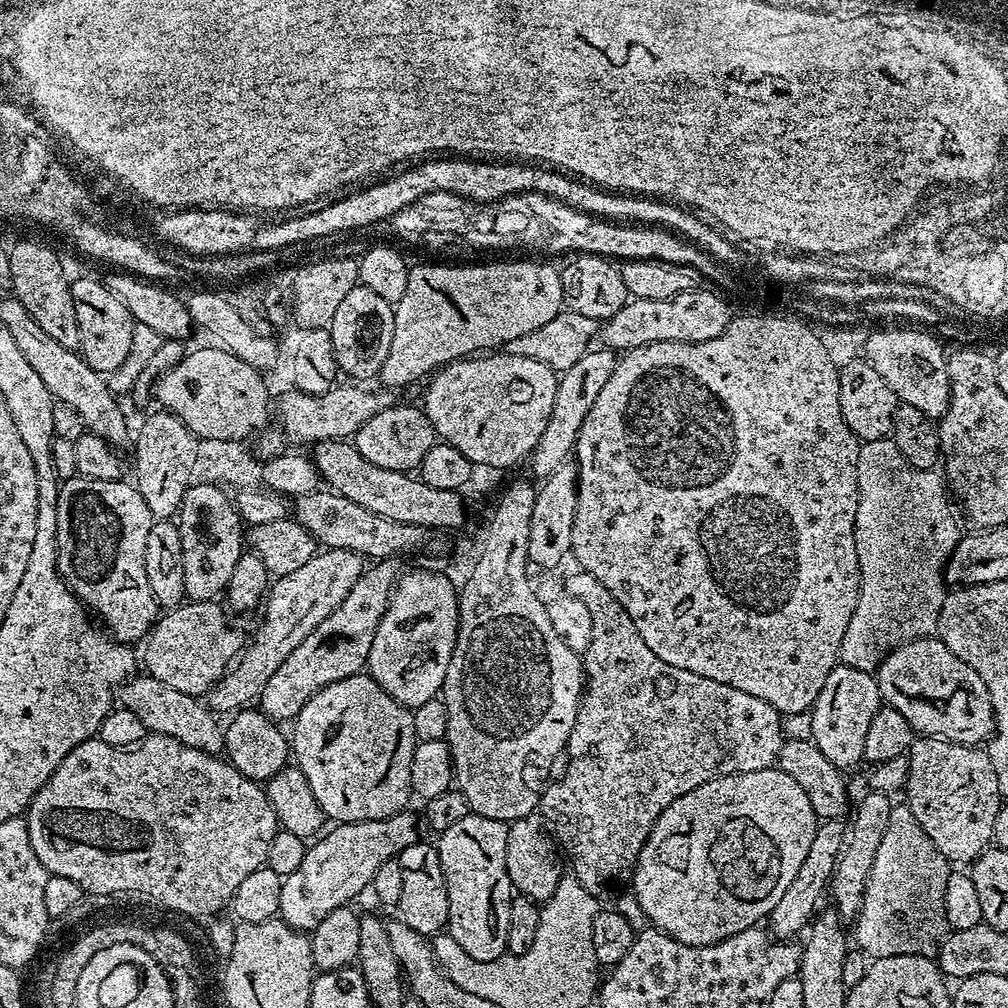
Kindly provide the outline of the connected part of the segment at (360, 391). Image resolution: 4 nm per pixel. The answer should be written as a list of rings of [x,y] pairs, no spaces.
[[[333,386],[328,391],[311,396],[305,392],[288,390],[280,400],[280,405],[274,408],[274,416],[280,419],[284,427],[284,436],[289,440],[289,445],[309,444],[315,446],[321,442],[344,442],[355,437],[356,431],[374,414],[383,408],[393,407],[393,393],[388,390],[371,392],[368,388],[339,388]]]

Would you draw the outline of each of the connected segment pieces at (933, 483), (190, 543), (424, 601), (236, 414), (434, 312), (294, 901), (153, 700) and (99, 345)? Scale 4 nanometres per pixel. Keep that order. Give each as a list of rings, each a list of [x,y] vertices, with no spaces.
[[[890,438],[883,440],[866,440],[857,447],[856,450],[856,507],[852,517],[852,537],[856,543],[856,575],[858,583],[856,585],[856,605],[852,611],[850,622],[846,626],[844,633],[840,636],[838,645],[839,663],[848,664],[851,668],[862,668],[872,670],[878,664],[878,652],[876,656],[876,635],[881,632],[882,635],[888,636],[892,632],[892,628],[900,628],[901,637],[912,638],[917,635],[915,624],[916,620],[920,620],[923,616],[931,617],[938,608],[938,597],[941,595],[942,589],[942,569],[944,561],[952,552],[953,546],[956,545],[958,539],[958,531],[956,532],[956,524],[952,521],[952,512],[948,509],[949,497],[946,495],[946,484],[942,479],[941,473],[936,470],[926,468],[912,468],[904,459],[898,450],[898,446]]]
[[[193,483],[184,492],[178,513],[180,566],[184,595],[192,602],[212,602],[225,591],[227,582],[242,553],[242,521],[223,487]]]
[[[408,572],[403,576],[389,591],[384,613],[372,634],[366,672],[372,675],[371,683],[413,710],[437,699],[443,689],[448,655],[456,641],[458,592],[436,572]]]
[[[198,348],[160,376],[155,383],[154,396],[193,436],[244,442],[267,422],[268,416],[270,420],[268,388],[263,378],[259,371],[239,361],[234,354]]]
[[[500,260],[497,264],[468,264],[465,268],[451,268],[448,264],[420,264],[409,267],[408,281],[404,287],[404,293],[400,300],[395,301],[394,308],[396,313],[392,316],[392,337],[387,337],[386,347],[383,349],[384,361],[380,364],[380,380],[385,389],[397,390],[404,388],[407,384],[415,382],[419,376],[425,377],[436,369],[448,364],[451,360],[462,360],[473,354],[483,353],[485,350],[496,350],[510,338],[519,338],[521,334],[528,333],[529,330],[535,330],[538,326],[543,326],[545,322],[550,322],[558,311],[558,285],[556,282],[557,269],[551,268],[548,264],[539,264],[536,260]]]
[[[397,810],[381,820],[359,820],[353,824],[340,822],[332,829],[329,827],[315,841],[317,844],[305,851],[298,870],[281,879],[277,904],[279,919],[291,928],[311,930],[326,914],[330,914],[330,910],[343,908],[352,902],[348,900],[354,899],[367,884],[369,887],[373,883],[377,869],[387,860],[399,857],[406,846],[417,843],[416,820],[404,811]]]
[[[147,674],[133,675],[119,686],[118,700],[130,710],[130,714],[138,717],[138,722],[142,722],[149,733],[169,736],[202,752],[216,754],[224,747],[221,721],[216,721],[219,719],[197,697],[182,694],[182,690],[173,690],[171,686],[158,682],[158,678]]]
[[[84,276],[81,280],[73,279],[70,287],[74,298],[74,318],[78,318],[80,355],[95,372],[119,373],[130,354],[130,334],[134,323],[130,310],[106,291],[99,278],[92,277],[91,280]]]

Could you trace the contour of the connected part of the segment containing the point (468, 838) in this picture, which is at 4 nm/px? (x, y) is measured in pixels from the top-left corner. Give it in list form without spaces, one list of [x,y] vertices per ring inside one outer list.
[[[469,814],[463,816],[458,822],[454,822],[448,828],[443,829],[439,833],[440,844],[435,845],[436,855],[440,857],[440,873],[444,876],[444,890],[446,893],[446,932],[452,935],[452,940],[457,945],[455,946],[459,951],[470,954],[470,958],[475,960],[495,960],[497,956],[501,955],[502,944],[496,941],[496,900],[500,900],[504,896],[503,884],[507,883],[507,873],[504,871],[505,858],[505,844],[508,837],[508,824],[503,820],[491,820],[485,816],[477,816]]]

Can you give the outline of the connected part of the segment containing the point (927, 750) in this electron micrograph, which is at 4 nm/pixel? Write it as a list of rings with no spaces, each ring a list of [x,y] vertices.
[[[920,736],[913,739],[907,753],[908,776],[902,785],[902,792],[908,795],[906,805],[917,819],[918,826],[944,860],[974,860],[992,840],[994,814],[998,814],[1002,797],[998,790],[998,778],[994,778],[994,766],[990,766],[987,751],[976,746],[956,744],[934,736]]]

